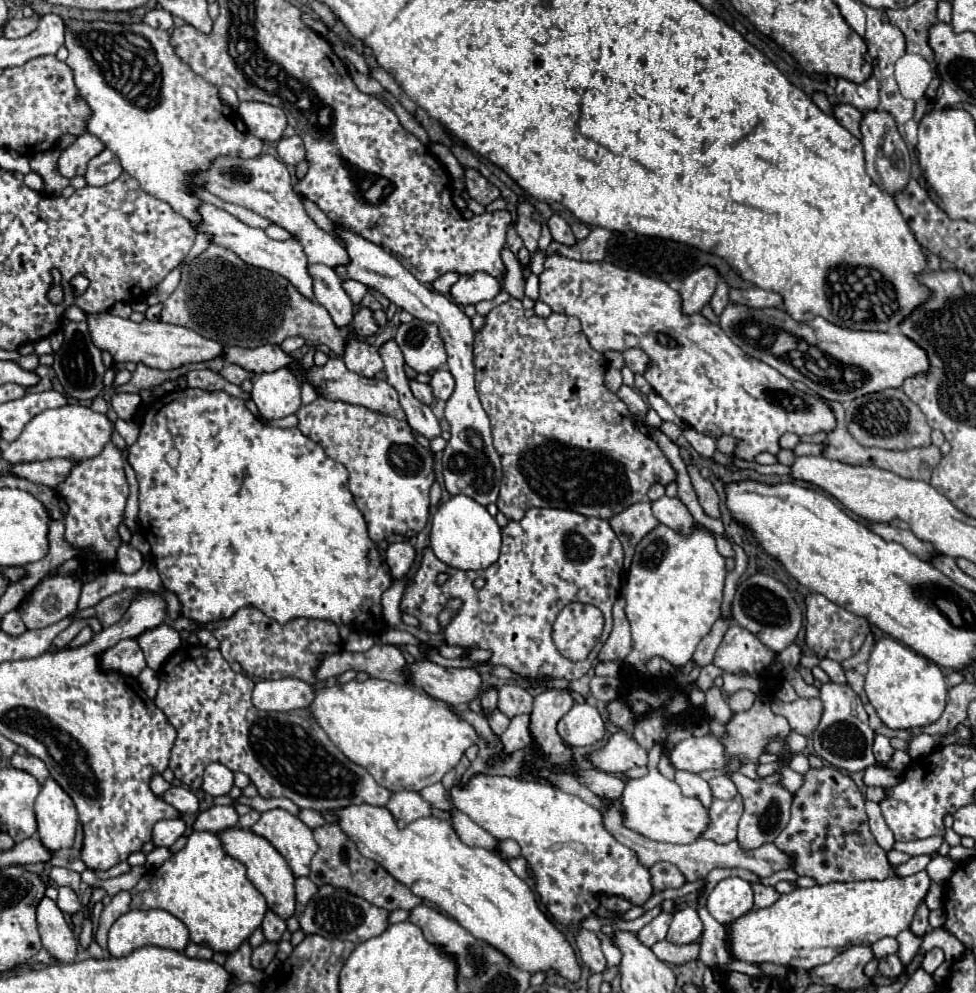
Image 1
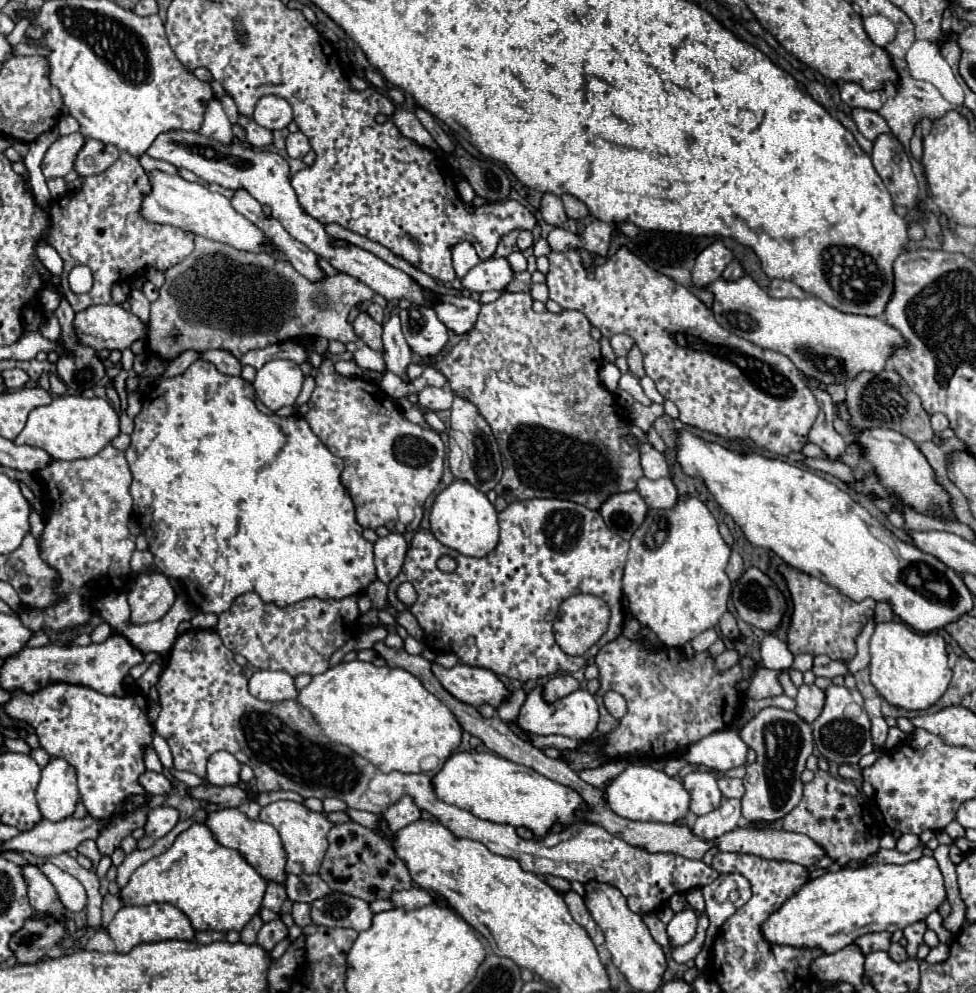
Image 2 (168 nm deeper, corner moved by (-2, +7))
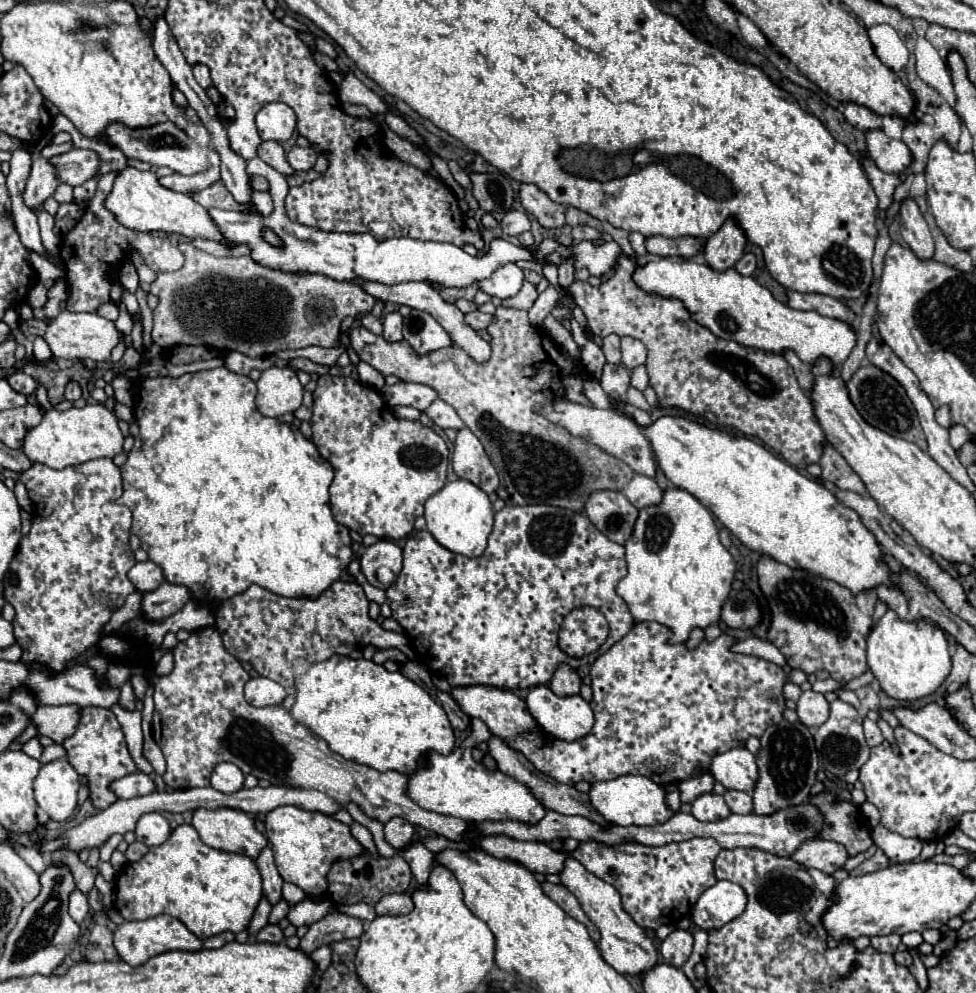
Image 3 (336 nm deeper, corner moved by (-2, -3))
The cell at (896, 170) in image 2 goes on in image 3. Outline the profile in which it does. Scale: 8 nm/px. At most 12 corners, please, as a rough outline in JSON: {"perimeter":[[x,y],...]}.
{"perimeter":[[913,198],[899,208],[901,236],[919,258],[933,256],[933,238]]}

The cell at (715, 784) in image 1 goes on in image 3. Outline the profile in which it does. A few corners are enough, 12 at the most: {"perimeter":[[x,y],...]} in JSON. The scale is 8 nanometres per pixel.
{"perimeter":[[725,790],[725,804],[733,814],[751,814],[749,792]]}

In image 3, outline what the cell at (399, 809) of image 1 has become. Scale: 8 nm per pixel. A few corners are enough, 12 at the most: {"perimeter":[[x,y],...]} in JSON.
{"perimeter":[[405,818],[385,824],[385,840],[397,850],[411,842],[413,824]]}

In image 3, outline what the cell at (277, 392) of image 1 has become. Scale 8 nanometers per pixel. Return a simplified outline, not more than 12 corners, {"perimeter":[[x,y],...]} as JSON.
{"perimeter":[[267,368],[257,380],[257,410],[279,418],[301,406],[291,368]]}

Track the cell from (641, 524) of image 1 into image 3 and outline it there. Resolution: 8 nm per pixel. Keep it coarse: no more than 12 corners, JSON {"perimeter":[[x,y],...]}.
{"perimeter":[[625,494],[589,496],[585,514],[609,540],[625,544],[639,510]]}

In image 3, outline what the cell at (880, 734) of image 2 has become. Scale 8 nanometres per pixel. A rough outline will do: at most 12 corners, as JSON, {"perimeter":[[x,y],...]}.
{"perimeter":[[869,718],[863,720],[867,744],[879,746],[883,742],[881,730]]}

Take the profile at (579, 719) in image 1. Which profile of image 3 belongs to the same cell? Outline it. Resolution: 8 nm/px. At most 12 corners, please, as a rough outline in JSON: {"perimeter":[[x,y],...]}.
{"perimeter":[[549,686],[527,694],[533,720],[549,740],[577,742],[595,722],[579,694]]}

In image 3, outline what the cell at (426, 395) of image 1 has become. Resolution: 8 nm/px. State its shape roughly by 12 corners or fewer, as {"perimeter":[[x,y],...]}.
{"perimeter":[[437,398],[425,414],[439,428],[461,430],[455,408]]}

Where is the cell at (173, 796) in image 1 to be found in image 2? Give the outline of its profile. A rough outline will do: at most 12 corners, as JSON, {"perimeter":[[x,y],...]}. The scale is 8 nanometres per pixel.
{"perimeter":[[145,770],[139,784],[149,794],[169,794],[165,774]]}

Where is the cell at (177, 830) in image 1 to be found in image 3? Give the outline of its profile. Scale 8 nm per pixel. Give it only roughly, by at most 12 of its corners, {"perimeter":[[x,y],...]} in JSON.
{"perimeter":[[159,812],[143,814],[135,828],[147,846],[163,844],[171,834]]}

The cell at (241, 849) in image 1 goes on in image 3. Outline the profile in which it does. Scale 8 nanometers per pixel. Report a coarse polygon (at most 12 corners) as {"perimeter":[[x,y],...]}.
{"perimeter":[[199,808],[207,846],[257,860],[269,844],[241,810]]}

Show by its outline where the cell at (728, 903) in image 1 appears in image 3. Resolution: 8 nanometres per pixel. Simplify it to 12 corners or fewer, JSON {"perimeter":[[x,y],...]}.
{"perimeter":[[729,880],[705,890],[693,922],[717,930],[743,914],[745,890]]}

